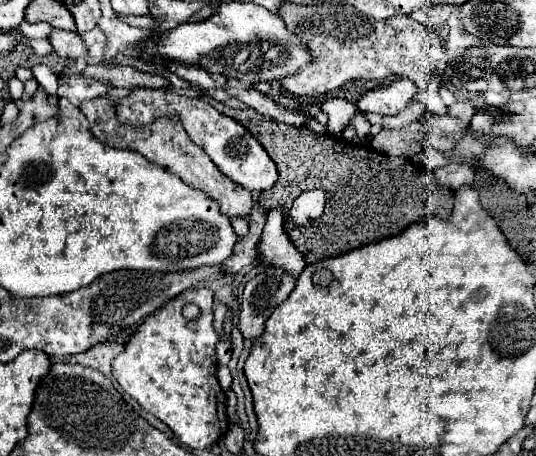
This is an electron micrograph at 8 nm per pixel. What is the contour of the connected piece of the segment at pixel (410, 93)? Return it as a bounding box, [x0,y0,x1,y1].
[358,78,418,116]

